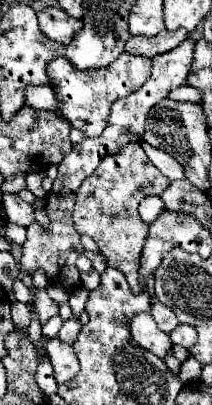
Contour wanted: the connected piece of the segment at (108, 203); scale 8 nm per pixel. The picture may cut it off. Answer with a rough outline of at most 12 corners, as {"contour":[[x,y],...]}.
{"contour":[[141,144],[103,158],[75,194],[75,230],[135,294],[149,226],[169,180]]}

